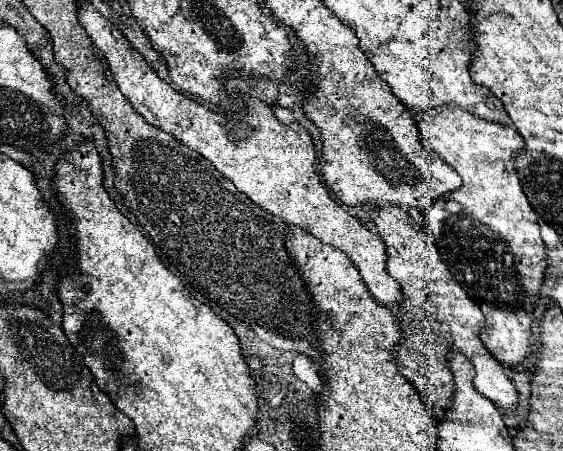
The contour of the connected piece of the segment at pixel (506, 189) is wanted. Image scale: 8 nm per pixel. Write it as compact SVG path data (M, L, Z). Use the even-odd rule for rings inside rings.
M435 107L431 111L417 115L417 129L421 133L423 147L435 151L445 159L463 179L463 185L445 197L439 197L425 211L427 229L435 235L437 249L453 279L469 293L469 297L481 307L485 315L485 329L481 331L481 341L489 353L507 369L521 369L523 361L531 355L533 341L533 311L539 301L539 289L545 283L547 271L547 253L541 239L541 229L537 215L529 205L519 177L515 173L515 157L523 151L523 137L507 125L497 125L485 119L479 119L471 113L465 113L459 107Z

